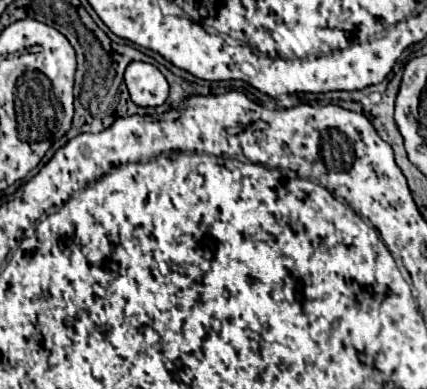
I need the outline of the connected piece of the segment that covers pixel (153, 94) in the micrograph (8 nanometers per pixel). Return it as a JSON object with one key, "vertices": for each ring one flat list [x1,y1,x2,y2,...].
{"vertices":[[131,62,124,73,131,100,137,106,161,106,167,100,169,84,165,76,147,62]]}

